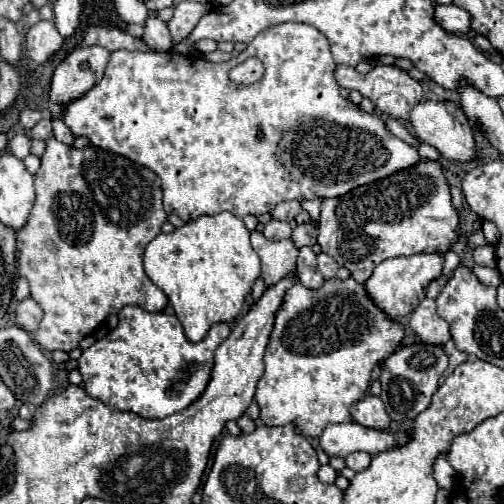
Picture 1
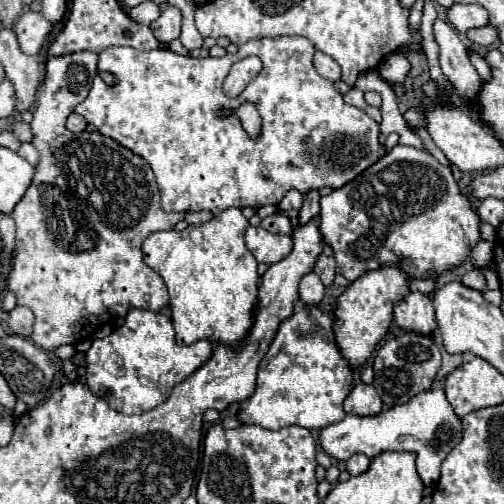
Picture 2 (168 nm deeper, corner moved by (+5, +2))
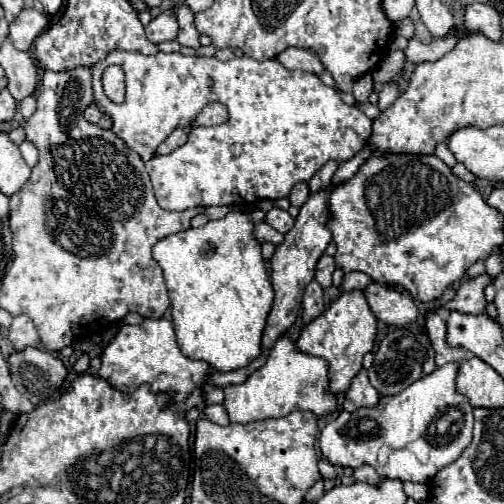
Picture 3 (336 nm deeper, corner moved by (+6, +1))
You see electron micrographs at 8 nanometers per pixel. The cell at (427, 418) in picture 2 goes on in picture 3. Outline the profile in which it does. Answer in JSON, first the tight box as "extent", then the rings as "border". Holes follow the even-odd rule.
{"extent":[319,363,473,485],"border":[[[447,363],[437,367],[433,373],[421,377],[417,383],[411,383],[405,391],[397,395],[385,395],[379,399],[375,407],[361,407],[353,413],[341,411],[337,419],[325,425],[319,437],[319,449],[323,457],[331,465],[351,467],[357,469],[361,465],[371,465],[375,471],[385,479],[399,479],[399,481],[413,481],[429,485],[433,475],[447,467],[465,451],[465,447],[473,439],[473,407],[465,395],[461,395],[455,387],[459,363]]]}

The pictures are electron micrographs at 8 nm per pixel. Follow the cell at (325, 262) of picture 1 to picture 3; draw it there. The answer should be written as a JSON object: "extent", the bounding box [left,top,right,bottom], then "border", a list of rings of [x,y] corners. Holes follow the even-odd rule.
{"extent":[315,255,335,287],"border":[[[321,255],[315,267],[315,281],[321,283],[321,287],[331,287],[331,275],[335,271],[335,261],[329,255]]]}

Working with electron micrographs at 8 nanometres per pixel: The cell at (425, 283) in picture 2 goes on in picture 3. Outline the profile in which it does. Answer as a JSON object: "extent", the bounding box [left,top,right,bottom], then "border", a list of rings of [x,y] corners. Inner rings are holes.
{"extent":[342,272,374,291],"border":[[[350,272],[345,274],[342,281],[342,291],[351,291],[354,289],[364,289],[367,285],[374,282],[368,275],[361,272]]]}

